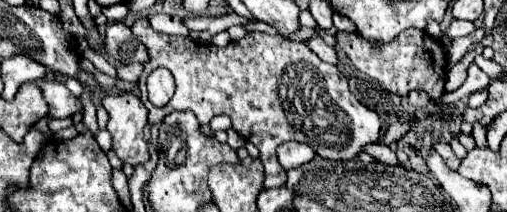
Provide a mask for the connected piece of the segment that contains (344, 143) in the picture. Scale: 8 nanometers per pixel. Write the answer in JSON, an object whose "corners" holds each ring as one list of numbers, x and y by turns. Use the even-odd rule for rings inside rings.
{"corners":[[146,19,132,25,134,35,142,37,150,61,138,79,142,103,148,109,150,125,162,121,172,111,194,111,198,121,210,123,214,115,228,115,232,129,260,151,260,161,266,167,264,187,282,187,286,171,276,156,278,145,286,141,308,143,324,159,356,159,366,145,380,139,380,117,364,107,348,89,346,79,336,65,324,63,306,43,266,35,260,31,248,33,238,43,218,49,212,43,196,43,184,35,166,35,150,27],[160,65,166,65,176,79,176,95,166,107,154,107,148,101,146,77]]}

